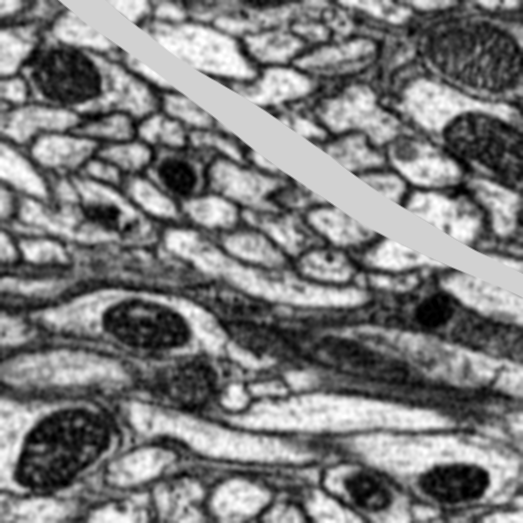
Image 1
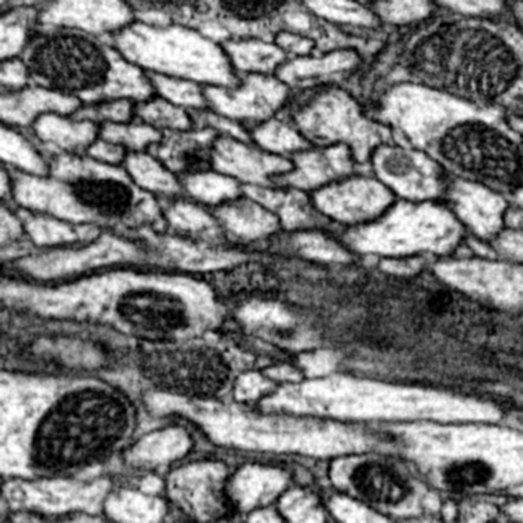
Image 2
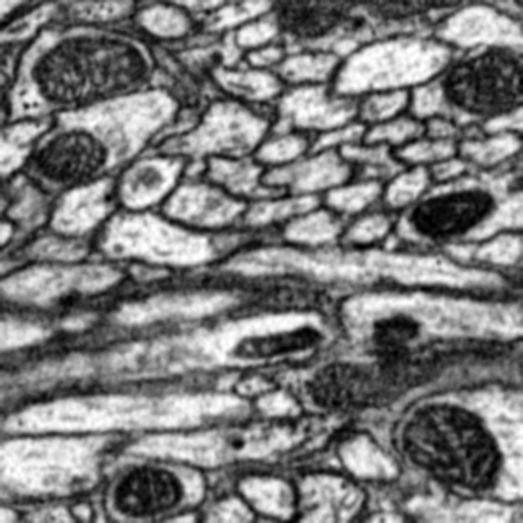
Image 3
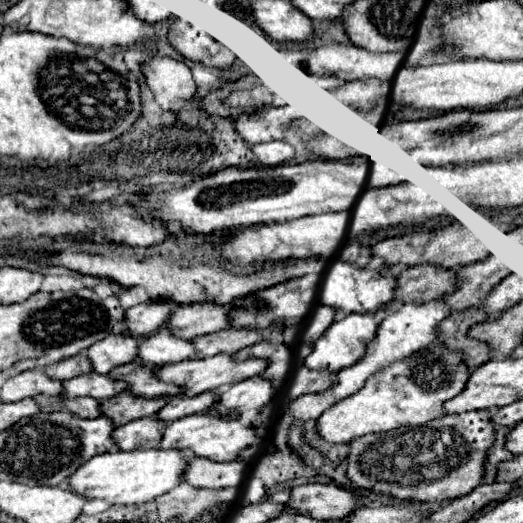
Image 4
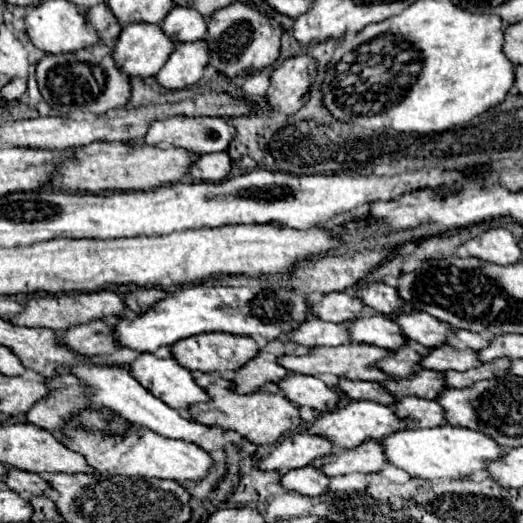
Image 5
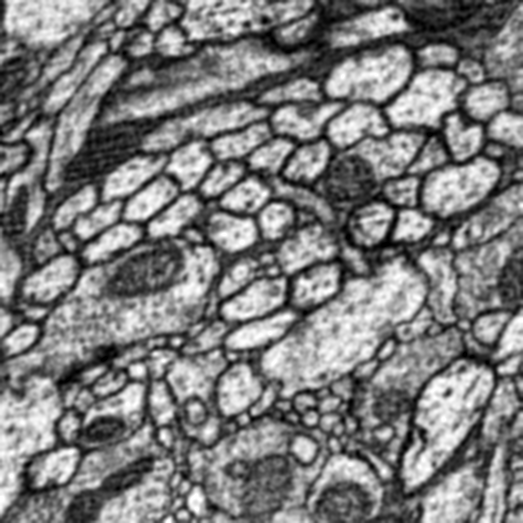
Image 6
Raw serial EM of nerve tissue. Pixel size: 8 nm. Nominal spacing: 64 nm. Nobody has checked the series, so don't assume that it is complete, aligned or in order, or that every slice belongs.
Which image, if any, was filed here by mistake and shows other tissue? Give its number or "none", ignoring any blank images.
6

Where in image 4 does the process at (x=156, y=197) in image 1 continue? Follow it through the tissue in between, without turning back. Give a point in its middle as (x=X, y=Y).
(x=121, y=348)

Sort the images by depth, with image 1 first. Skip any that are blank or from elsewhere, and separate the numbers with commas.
1, 2, 3, 4, 5

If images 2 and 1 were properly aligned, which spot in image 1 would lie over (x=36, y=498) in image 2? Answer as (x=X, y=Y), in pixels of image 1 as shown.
(x=26, y=514)

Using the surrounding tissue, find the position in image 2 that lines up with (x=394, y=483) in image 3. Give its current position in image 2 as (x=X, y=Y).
(x=143, y=464)

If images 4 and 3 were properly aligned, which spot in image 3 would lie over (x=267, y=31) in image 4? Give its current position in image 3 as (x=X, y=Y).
(x=271, y=478)

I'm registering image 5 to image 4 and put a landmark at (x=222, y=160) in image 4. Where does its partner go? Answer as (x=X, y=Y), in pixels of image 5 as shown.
(x=263, y=161)

